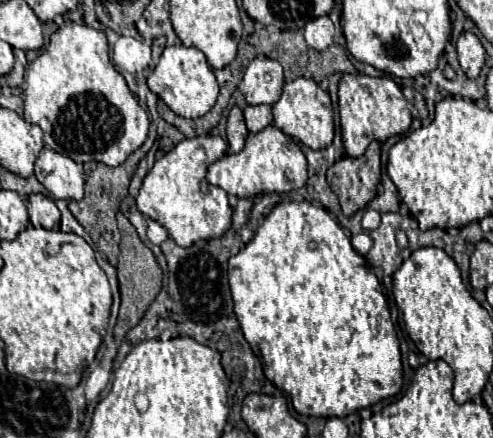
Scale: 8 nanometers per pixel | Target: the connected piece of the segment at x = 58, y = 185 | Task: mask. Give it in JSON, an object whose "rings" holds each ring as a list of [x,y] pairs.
{"rings":[[[44,148],[36,160],[34,174],[40,184],[46,186],[46,190],[56,198],[56,200],[82,200],[84,198],[84,170],[82,164],[74,162],[68,156],[62,156],[50,148]]]}

